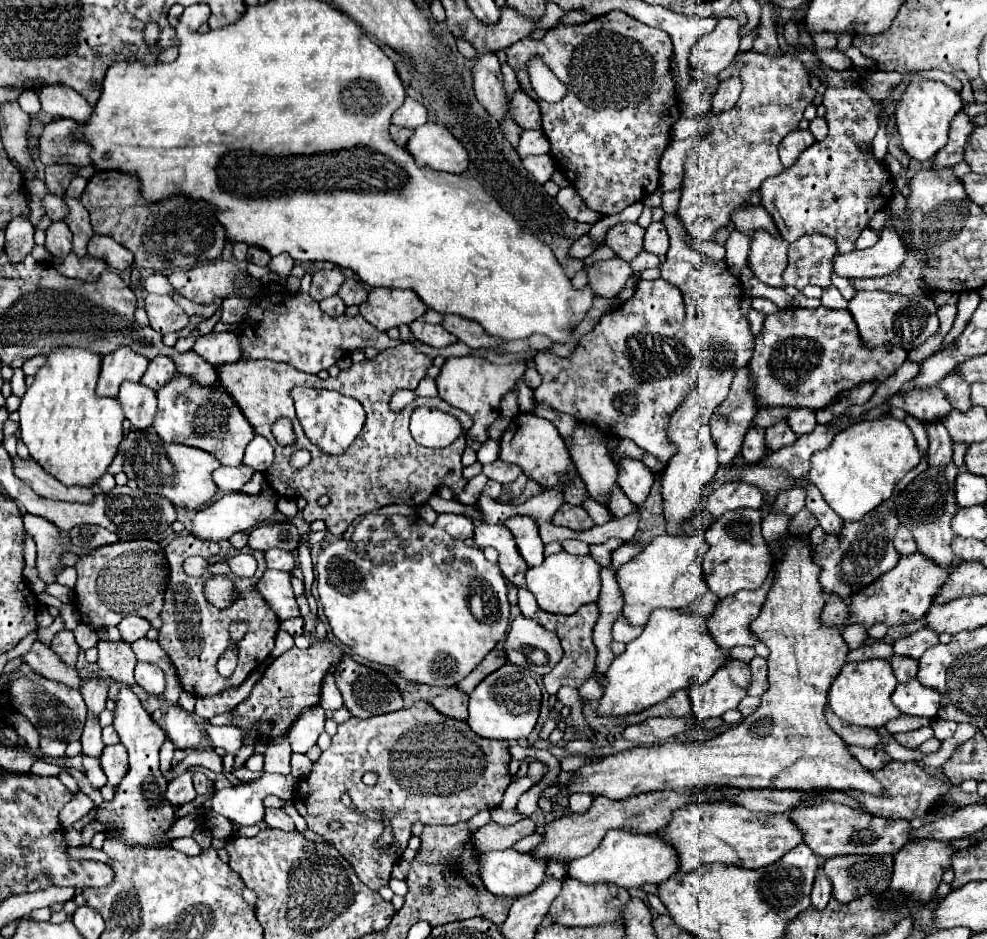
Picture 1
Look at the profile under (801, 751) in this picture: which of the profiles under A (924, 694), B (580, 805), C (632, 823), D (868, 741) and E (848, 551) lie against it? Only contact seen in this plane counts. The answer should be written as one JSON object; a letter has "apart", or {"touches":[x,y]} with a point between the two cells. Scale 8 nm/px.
{"A":"apart","B":{"touches":[582,792]},"C":{"touches":[641,793]},"D":{"touches":[831,727]},"E":{"touches":[818,566]}}

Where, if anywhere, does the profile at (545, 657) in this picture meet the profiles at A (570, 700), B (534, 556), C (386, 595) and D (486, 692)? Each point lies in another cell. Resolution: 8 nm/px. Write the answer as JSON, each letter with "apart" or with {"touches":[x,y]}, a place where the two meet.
{"A":"apart","B":"apart","C":{"touches":[508,631]},"D":{"touches":[515,665]}}

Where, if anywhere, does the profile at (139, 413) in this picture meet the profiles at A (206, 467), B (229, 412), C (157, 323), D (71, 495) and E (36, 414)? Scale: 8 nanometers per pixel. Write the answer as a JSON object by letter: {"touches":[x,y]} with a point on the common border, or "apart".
{"A":{"touches":[142,429]},"B":{"touches":[156,409]},"C":"apart","D":"apart","E":{"touches":[120,407]}}

